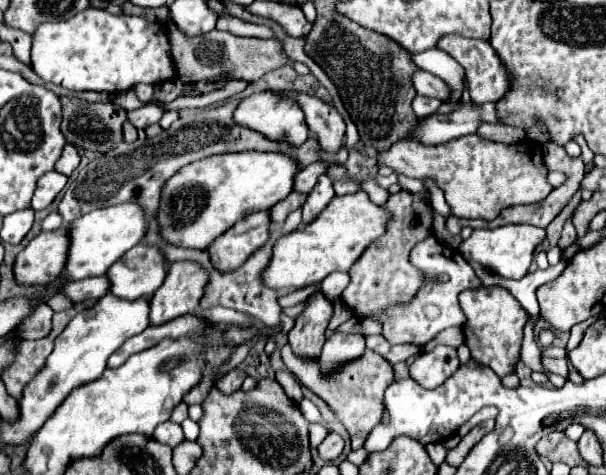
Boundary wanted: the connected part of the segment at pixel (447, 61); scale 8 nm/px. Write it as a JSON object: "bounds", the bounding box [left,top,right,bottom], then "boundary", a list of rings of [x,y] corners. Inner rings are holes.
{"bounds":[411,48,465,104],"boundary":[[[429,48],[423,52],[411,54],[411,60],[413,64],[417,64],[417,68],[427,70],[447,82],[449,92],[453,92],[451,100],[447,100],[449,104],[457,104],[461,100],[461,94],[465,88],[465,72],[449,54],[445,54],[439,48]]]}

